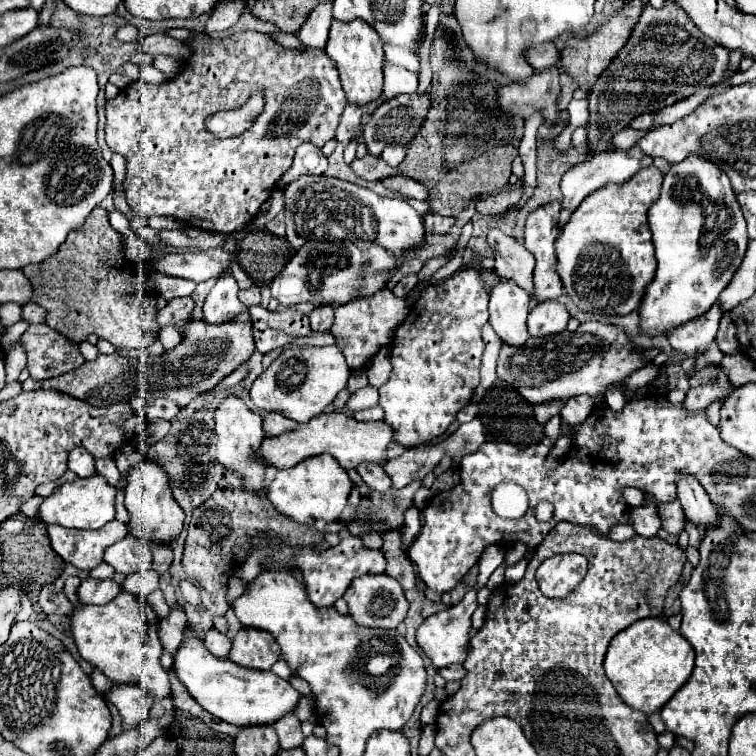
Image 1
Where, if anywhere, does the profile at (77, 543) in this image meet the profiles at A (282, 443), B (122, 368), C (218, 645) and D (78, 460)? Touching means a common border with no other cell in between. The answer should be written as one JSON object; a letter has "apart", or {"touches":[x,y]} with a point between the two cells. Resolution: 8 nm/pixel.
{"A":"apart","B":"apart","C":"apart","D":"apart"}

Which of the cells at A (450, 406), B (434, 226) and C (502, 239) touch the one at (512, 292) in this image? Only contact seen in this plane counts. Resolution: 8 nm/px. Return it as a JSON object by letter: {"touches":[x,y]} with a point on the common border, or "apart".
{"A":{"touches":[488,306]},"B":"apart","C":{"touches":[517,284]}}

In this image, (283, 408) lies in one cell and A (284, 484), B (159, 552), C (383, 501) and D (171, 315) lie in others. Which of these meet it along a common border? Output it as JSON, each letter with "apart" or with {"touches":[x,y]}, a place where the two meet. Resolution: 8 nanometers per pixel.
{"A":"apart","B":"apart","C":"apart","D":"apart"}

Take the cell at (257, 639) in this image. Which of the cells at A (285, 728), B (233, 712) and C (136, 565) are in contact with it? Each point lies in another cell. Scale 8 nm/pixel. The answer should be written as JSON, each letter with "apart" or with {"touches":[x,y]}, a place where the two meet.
{"A":"apart","B":{"touches":[247,667]},"C":"apart"}

